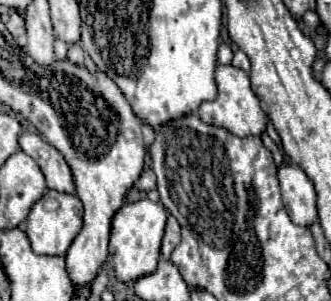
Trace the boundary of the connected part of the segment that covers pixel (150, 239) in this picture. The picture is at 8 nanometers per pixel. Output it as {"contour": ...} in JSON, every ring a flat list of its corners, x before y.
{"contour":[[141,200,135,204,125,204,113,218,109,256,113,258,115,276,123,284,135,282,135,278,143,278,143,274,151,274,159,262,159,246,165,230,167,212,161,204,151,200]]}

